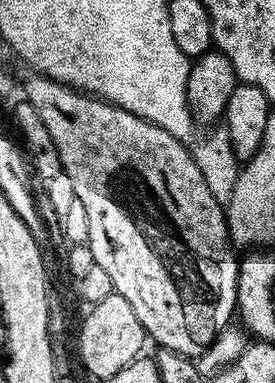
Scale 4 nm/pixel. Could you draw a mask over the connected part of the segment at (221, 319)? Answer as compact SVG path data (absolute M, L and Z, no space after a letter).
M29 75L25 81L24 100L39 111L39 119L43 119L43 124L51 134L51 139L55 139L55 147L59 151L62 170L71 179L75 187L77 201L83 203L83 208L87 210L87 231L89 240L87 244L94 256L94 263L103 267L111 278L113 291L123 295L127 303L131 303L135 310L135 316L139 318L139 323L145 329L150 338L153 337L162 349L170 349L184 357L194 359L200 358L201 354L208 349L209 344L217 338L224 329L230 328L237 310L237 275L239 272L239 257L234 246L229 240L229 227L226 220L226 210L217 202L215 195L211 195L206 174L197 166L197 161L188 153L186 146L180 141L176 141L170 133L163 131L163 127L153 125L141 117L136 117L125 109L120 109L118 105L111 105L107 101L102 101L100 97L95 97L81 92L79 89L72 89L69 85L64 85L58 81L52 81L50 77L40 75Z

